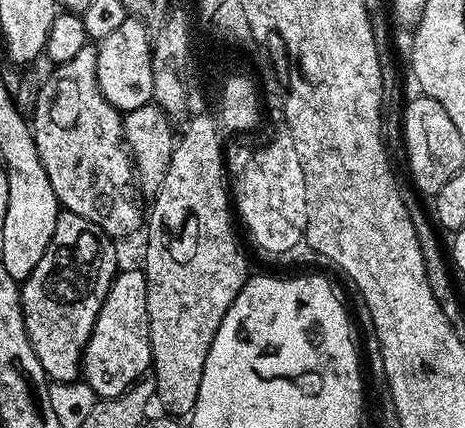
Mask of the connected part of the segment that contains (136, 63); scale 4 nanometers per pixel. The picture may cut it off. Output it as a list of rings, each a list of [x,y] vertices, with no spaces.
[[[129,18],[109,38],[98,41],[97,44],[97,82],[101,94],[120,113],[126,114],[137,110],[137,106],[152,103],[153,92],[153,62],[152,37],[142,19]]]

